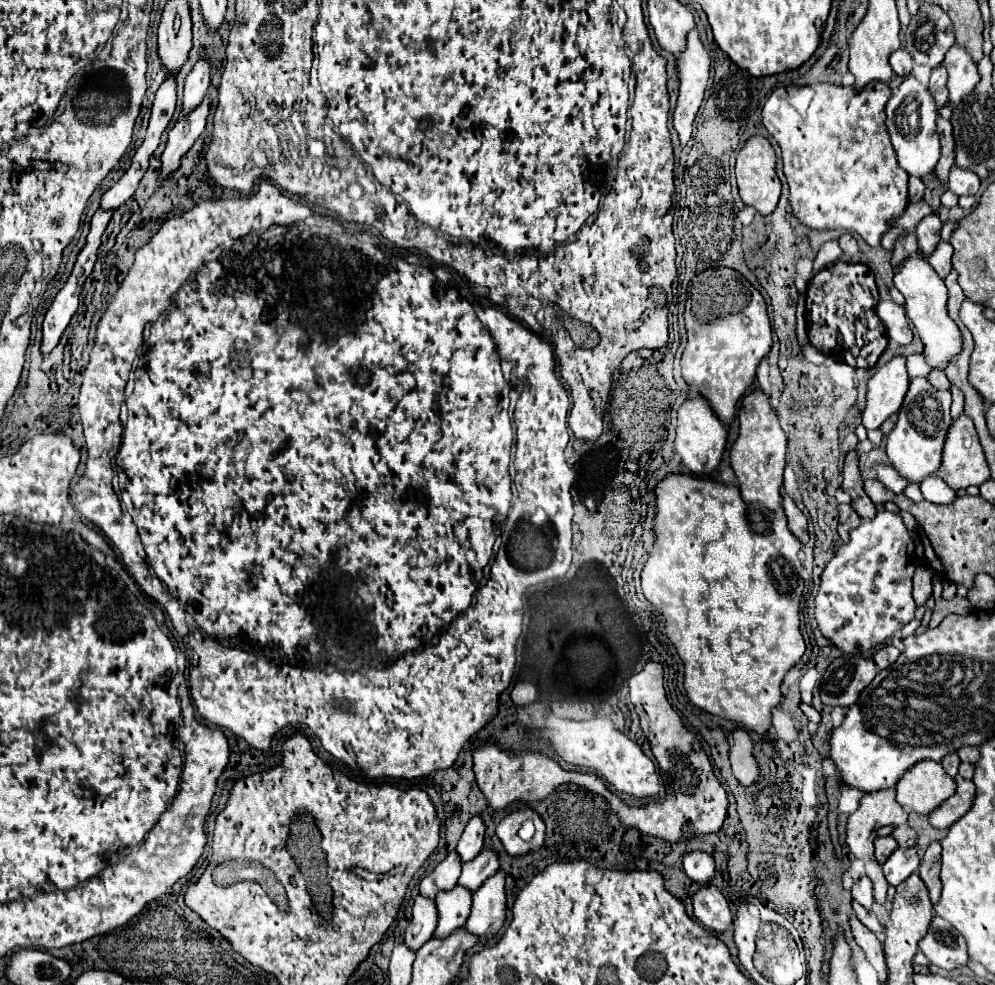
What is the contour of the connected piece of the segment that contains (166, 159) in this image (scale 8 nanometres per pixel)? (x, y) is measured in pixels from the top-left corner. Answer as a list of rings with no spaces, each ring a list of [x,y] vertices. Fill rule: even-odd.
[[[205,96],[197,108],[193,108],[189,114],[181,116],[175,122],[175,126],[169,132],[165,152],[161,156],[161,176],[167,176],[173,170],[177,170],[181,156],[203,134],[205,120],[207,120],[207,114],[209,114],[209,106],[211,106],[211,100],[209,100],[209,96]]]

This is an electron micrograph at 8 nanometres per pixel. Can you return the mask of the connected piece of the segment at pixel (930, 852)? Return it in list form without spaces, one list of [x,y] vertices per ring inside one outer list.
[[[933,842],[925,850],[925,854],[921,858],[921,866],[919,866],[919,876],[925,882],[925,886],[929,888],[929,896],[931,896],[933,904],[939,902],[941,888],[943,888],[943,884],[939,880],[939,872],[941,872],[941,844]]]

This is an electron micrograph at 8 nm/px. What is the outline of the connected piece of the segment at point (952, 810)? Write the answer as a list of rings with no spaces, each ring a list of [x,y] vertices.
[[[959,776],[955,794],[927,816],[929,824],[933,828],[947,830],[955,820],[959,820],[971,808],[973,796],[975,796],[975,784],[971,780],[965,780]]]

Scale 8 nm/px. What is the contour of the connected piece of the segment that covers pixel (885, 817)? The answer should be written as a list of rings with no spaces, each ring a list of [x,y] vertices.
[[[893,788],[875,792],[875,794],[865,794],[861,798],[861,802],[859,802],[859,808],[847,820],[847,846],[855,854],[855,858],[859,858],[859,860],[865,862],[865,874],[873,880],[873,886],[875,886],[875,902],[877,904],[885,904],[887,902],[885,896],[887,896],[889,884],[887,884],[887,880],[883,876],[881,864],[875,860],[873,840],[877,838],[877,830],[881,826],[899,826],[899,824],[905,824],[905,822],[907,822],[907,812],[903,810],[903,806],[897,804],[895,790]]]

